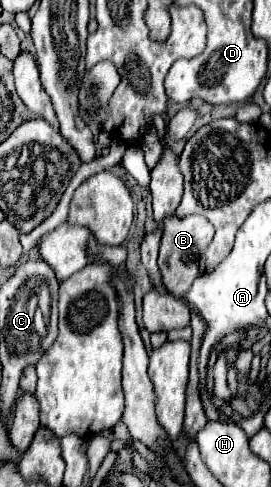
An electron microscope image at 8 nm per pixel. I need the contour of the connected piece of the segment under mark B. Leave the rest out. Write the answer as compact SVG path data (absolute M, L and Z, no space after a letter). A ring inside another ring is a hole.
M168 216L162 222L162 242L160 242L160 256L158 256L158 268L162 274L162 286L166 292L174 294L176 298L182 298L186 302L186 292L194 284L194 280L200 276L198 270L198 258L206 250L214 236L212 224L204 216Z

